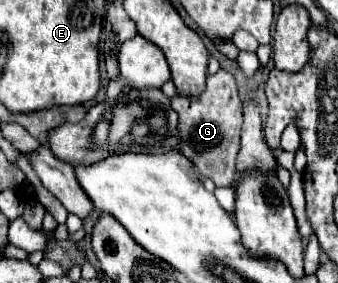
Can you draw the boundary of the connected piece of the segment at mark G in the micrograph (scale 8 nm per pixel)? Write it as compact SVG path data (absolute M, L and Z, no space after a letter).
M219 70L207 78L207 88L201 96L175 96L171 102L179 114L181 150L193 162L201 176L211 178L215 186L231 186L235 176L235 158L239 152L239 132L243 124L241 100L233 74Z

